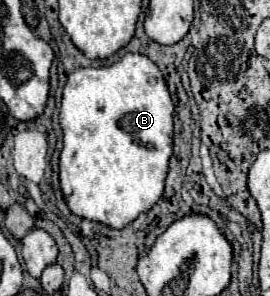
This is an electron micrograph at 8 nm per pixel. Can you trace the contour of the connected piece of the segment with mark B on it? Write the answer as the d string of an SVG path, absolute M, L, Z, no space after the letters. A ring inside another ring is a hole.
M125 53L117 63L113 65L105 65L105 67L81 67L77 71L73 71L67 77L65 89L63 89L63 101L61 101L61 127L63 127L63 151L59 157L59 179L61 179L61 189L63 189L63 197L69 205L69 209L83 219L89 221L99 221L105 223L113 229L123 229L125 225L129 225L133 219L139 217L139 213L149 211L163 195L163 185L165 185L165 177L167 177L167 165L169 165L169 157L173 153L173 99L169 95L169 87L167 81L161 73L161 69L143 53Z

